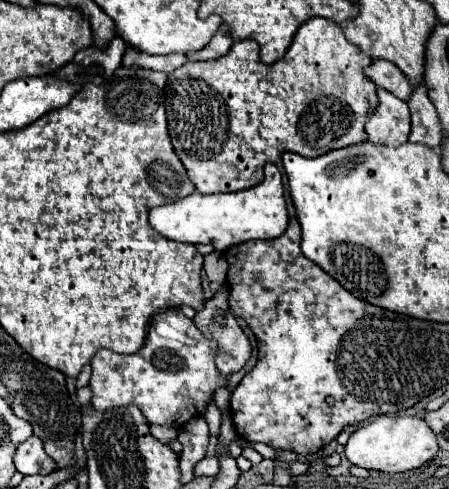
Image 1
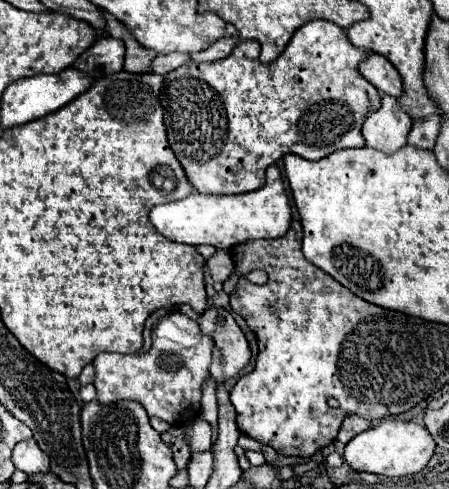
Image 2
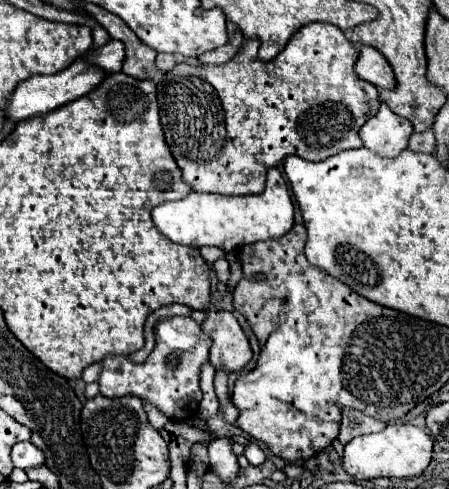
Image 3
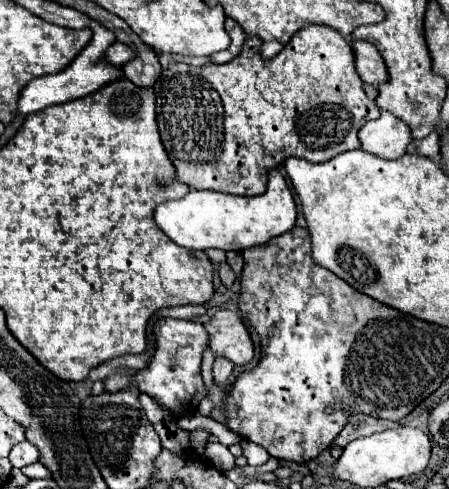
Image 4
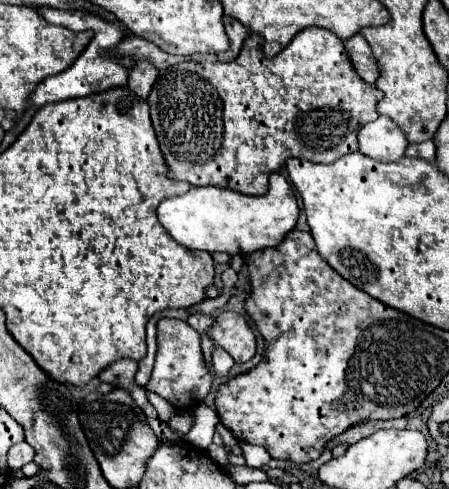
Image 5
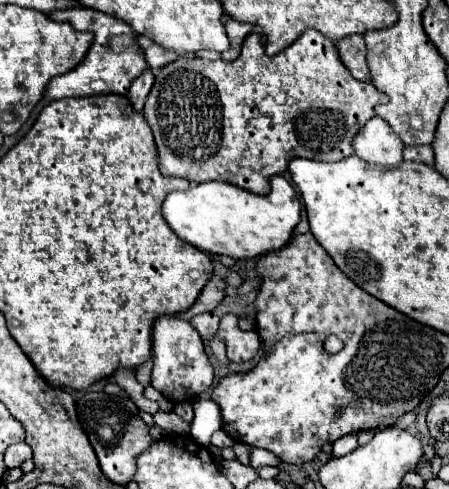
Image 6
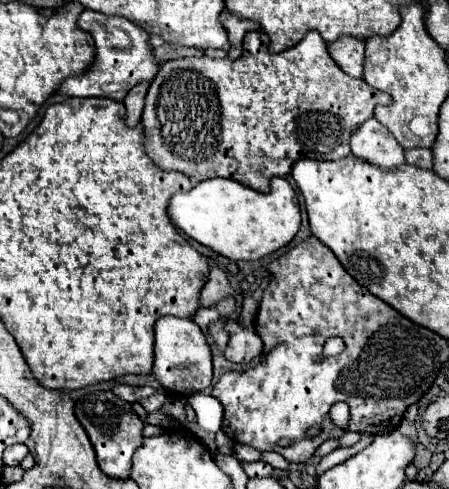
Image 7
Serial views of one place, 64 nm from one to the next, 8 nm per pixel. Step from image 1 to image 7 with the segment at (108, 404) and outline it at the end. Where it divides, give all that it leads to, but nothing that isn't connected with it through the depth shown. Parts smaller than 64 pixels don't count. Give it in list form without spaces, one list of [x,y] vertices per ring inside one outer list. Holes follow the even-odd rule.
[[[162,316],[156,322],[156,346],[154,346],[154,378],[162,384],[164,390],[180,396],[190,396],[212,384],[212,350],[200,330],[200,326],[190,318]]]

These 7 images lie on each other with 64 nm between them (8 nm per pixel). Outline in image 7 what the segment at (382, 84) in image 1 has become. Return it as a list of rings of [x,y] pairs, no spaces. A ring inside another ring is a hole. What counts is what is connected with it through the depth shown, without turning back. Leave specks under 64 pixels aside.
[[[352,36],[336,38],[328,44],[328,52],[332,60],[354,78],[362,78],[364,74],[364,42]]]

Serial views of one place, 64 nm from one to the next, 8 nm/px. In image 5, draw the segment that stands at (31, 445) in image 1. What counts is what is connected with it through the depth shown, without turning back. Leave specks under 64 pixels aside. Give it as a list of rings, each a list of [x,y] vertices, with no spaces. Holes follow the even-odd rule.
[[[20,442],[20,444],[14,444],[10,450],[8,450],[8,466],[12,470],[20,470],[26,462],[32,462],[34,460],[34,448],[28,444],[28,442]]]

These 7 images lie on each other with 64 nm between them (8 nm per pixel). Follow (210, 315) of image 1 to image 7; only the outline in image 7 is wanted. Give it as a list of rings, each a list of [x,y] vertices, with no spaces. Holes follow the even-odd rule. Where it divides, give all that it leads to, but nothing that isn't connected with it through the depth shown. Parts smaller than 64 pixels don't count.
[[[228,320],[226,330],[230,332],[230,342],[228,342],[226,350],[224,350],[226,360],[242,364],[242,362],[250,362],[252,358],[260,356],[262,340],[254,330],[242,328],[240,324],[236,324],[232,320]]]

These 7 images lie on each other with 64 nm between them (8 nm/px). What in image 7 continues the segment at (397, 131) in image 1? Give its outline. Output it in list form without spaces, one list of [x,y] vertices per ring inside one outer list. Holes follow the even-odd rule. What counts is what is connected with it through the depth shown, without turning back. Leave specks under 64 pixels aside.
[[[376,118],[366,120],[350,140],[352,154],[380,168],[396,168],[404,164],[404,148],[396,138],[376,122]]]

